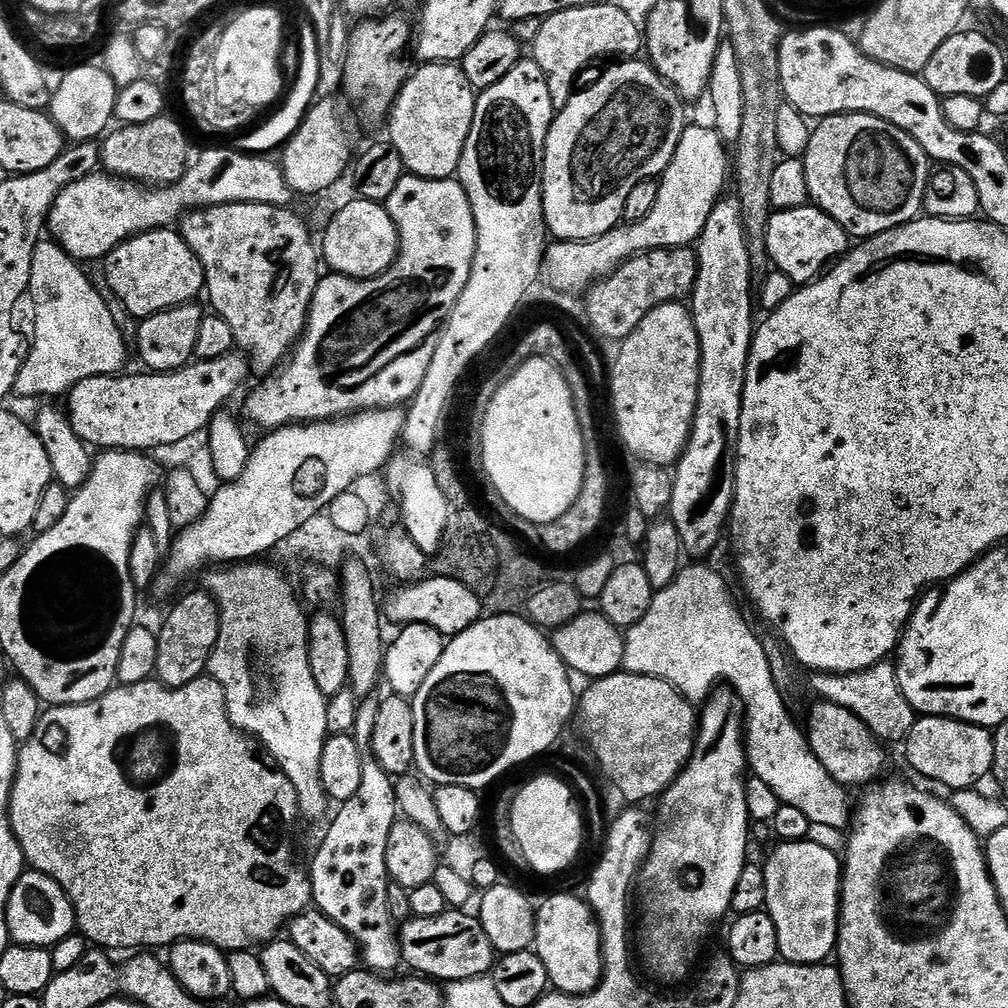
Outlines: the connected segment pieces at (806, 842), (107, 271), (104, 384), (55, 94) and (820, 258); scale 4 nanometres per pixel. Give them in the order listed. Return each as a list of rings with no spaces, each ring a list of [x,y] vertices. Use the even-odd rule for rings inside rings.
[[[812,838],[780,842],[775,845],[772,857],[763,861],[764,877],[766,878],[766,902],[764,908],[768,917],[774,922],[774,930],[778,930],[779,959],[785,964],[823,964],[829,959],[828,955],[835,953],[838,948],[838,917],[840,906],[838,901],[842,896],[842,860],[835,856],[824,844],[815,844]],[[802,886],[808,886],[808,910],[802,916]]]
[[[157,228],[130,237],[104,257],[102,267],[106,285],[135,318],[177,308],[180,304],[195,301],[196,295],[205,291],[202,262],[198,262],[179,231],[168,228]]]
[[[233,350],[213,360],[189,362],[175,372],[144,374],[148,376],[124,375],[86,376],[82,382],[71,385],[72,397],[68,400],[67,411],[70,413],[72,429],[80,440],[93,449],[147,453],[148,448],[168,448],[171,444],[180,444],[198,435],[200,431],[203,433],[211,425],[212,417],[239,390],[240,383],[250,376],[250,364],[239,351]]]
[[[80,64],[77,68],[72,68],[60,80],[60,85],[55,85],[51,93],[50,115],[52,121],[60,127],[60,131],[72,142],[92,142],[97,138],[103,137],[109,131],[116,115],[116,83],[110,78],[110,74],[102,66],[96,68],[92,64]]]
[[[815,206],[773,211],[768,217],[764,238],[768,259],[775,271],[786,274],[796,286],[811,284],[850,248],[850,237],[843,226]]]

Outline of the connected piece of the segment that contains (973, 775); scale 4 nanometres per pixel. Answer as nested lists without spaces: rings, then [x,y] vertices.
[[[920,716],[916,725],[908,731],[908,739],[903,745],[904,752],[908,755],[908,764],[920,776],[941,784],[947,790],[972,790],[984,775],[992,772],[994,762],[994,746],[996,741],[989,729],[977,724],[967,724],[961,720],[952,720],[948,716]]]

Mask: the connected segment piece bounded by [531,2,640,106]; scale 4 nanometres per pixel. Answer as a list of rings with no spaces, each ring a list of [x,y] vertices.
[[[594,2],[590,6],[578,6],[570,10],[555,12],[539,21],[540,29],[536,32],[536,41],[532,44],[531,55],[536,65],[542,70],[548,84],[548,98],[553,105],[562,106],[572,95],[576,75],[591,60],[599,56],[616,56],[619,52],[628,52],[632,48],[632,36],[640,30],[630,22],[625,11],[613,2]]]

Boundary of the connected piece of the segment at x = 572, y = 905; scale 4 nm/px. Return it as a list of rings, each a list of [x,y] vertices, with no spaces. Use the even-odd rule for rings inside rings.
[[[552,896],[534,912],[534,951],[546,966],[548,983],[567,996],[592,992],[603,975],[604,959],[600,954],[600,930],[592,909],[576,896]]]

